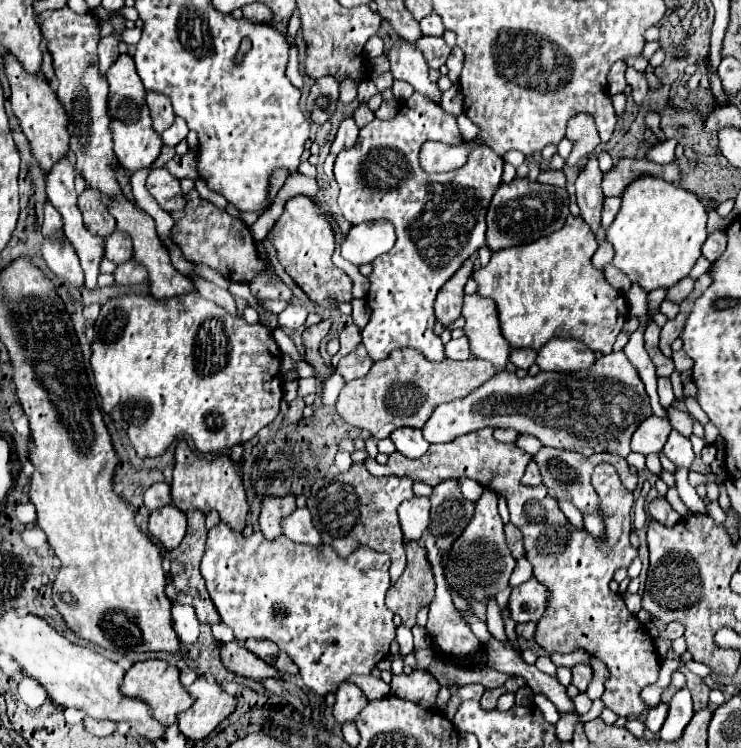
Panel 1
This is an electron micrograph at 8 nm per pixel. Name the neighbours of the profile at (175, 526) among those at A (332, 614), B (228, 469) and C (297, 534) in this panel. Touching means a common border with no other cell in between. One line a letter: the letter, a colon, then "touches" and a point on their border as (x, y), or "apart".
A: apart
B: touches (177, 507)
C: apart

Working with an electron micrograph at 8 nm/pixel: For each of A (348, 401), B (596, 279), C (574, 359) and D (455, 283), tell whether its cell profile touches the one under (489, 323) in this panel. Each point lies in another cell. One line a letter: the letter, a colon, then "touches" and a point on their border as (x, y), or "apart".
A: touches (486, 360)
B: touches (497, 317)
C: apart
D: touches (462, 304)

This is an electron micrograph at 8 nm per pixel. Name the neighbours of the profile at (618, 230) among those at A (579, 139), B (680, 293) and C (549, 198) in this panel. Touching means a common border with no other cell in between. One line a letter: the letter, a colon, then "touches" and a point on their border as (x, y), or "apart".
A: apart
B: touches (677, 281)
C: apart

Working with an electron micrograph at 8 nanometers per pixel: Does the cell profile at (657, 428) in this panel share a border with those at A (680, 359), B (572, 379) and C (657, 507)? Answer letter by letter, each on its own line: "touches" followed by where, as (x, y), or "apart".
A: apart
B: touches (635, 430)
C: apart

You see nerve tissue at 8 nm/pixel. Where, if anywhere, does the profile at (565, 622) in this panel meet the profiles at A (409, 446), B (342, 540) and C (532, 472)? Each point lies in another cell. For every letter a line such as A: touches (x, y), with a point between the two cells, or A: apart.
A: touches (413, 458)
B: touches (385, 476)
C: touches (523, 476)

